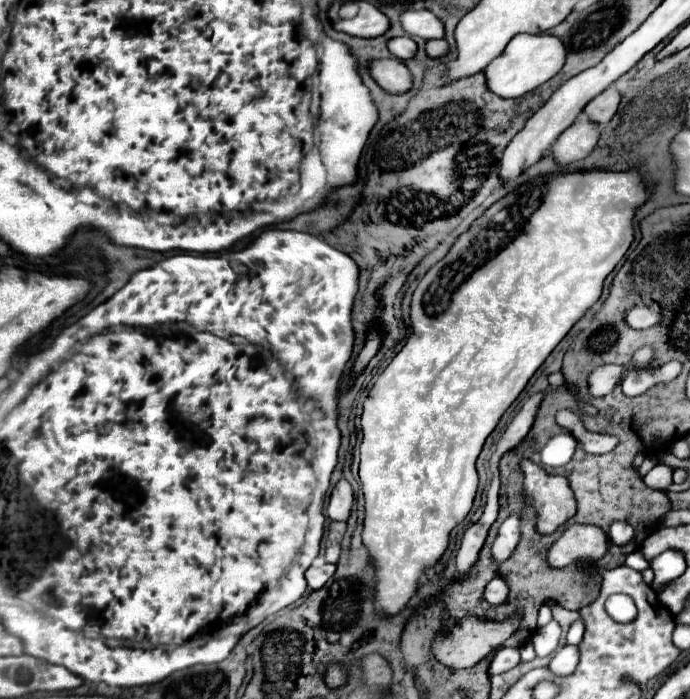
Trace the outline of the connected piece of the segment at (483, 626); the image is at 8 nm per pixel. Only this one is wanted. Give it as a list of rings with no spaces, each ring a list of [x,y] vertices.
[[[519,616],[507,618],[505,622],[481,622],[479,618],[465,618],[465,622],[461,622],[449,632],[449,636],[437,638],[433,642],[433,654],[441,664],[449,668],[471,668],[477,662],[481,662],[491,650],[503,646],[503,642],[517,630],[517,626],[519,626]]]

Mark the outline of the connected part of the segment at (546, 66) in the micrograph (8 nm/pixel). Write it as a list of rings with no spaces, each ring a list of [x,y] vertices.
[[[517,34],[515,38],[511,38],[511,42],[503,50],[503,54],[497,56],[483,70],[485,84],[493,94],[497,94],[501,98],[521,98],[523,94],[535,90],[537,86],[541,86],[543,82],[553,78],[557,74],[557,70],[561,70],[563,60],[565,60],[565,46],[559,38],[555,38],[551,34],[537,34],[537,36]]]

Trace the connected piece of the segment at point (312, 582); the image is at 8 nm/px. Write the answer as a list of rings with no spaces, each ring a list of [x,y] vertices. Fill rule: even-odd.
[[[323,564],[323,566],[319,566],[319,568],[309,568],[307,572],[305,572],[305,580],[307,580],[307,586],[311,588],[311,590],[319,590],[331,576],[335,574],[335,564]]]

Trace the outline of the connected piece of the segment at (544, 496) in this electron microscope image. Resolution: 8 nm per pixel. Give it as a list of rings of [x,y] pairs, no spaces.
[[[523,460],[521,470],[525,474],[525,496],[537,508],[537,530],[553,534],[577,512],[573,490],[565,476],[549,476],[531,460]]]

